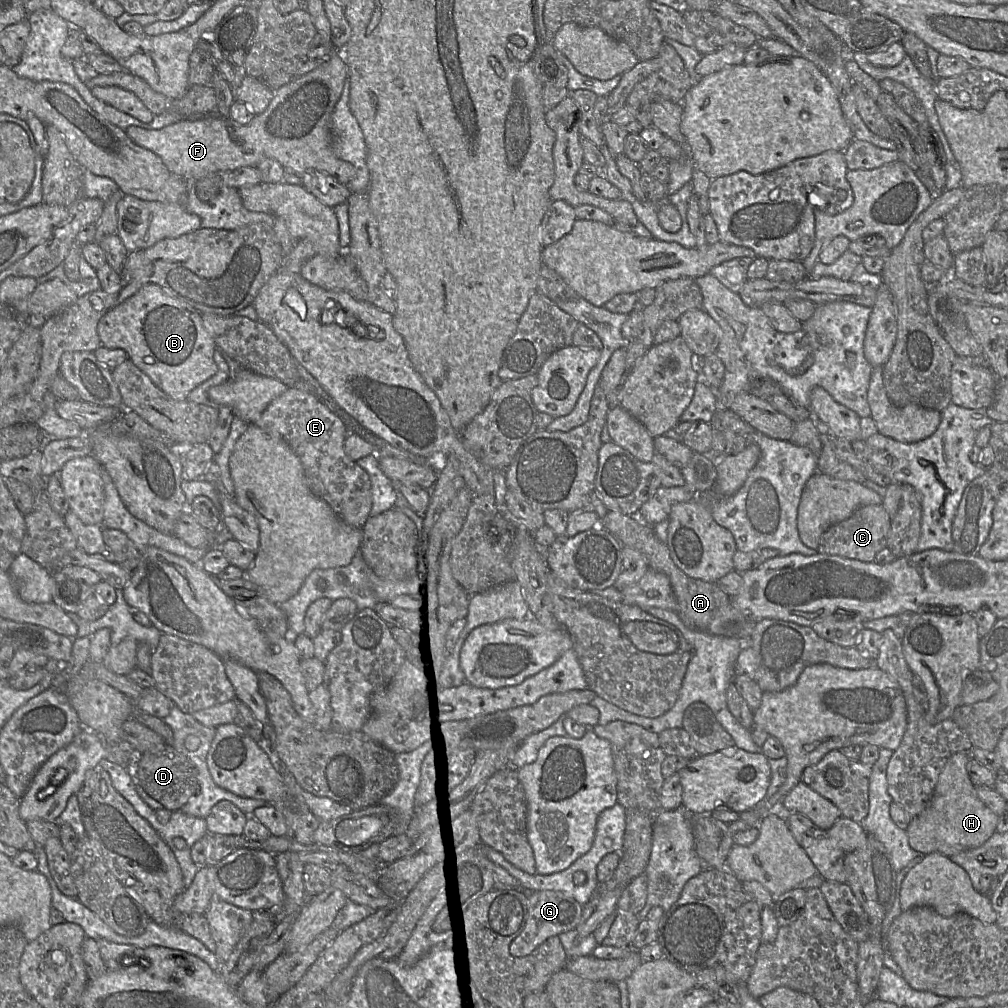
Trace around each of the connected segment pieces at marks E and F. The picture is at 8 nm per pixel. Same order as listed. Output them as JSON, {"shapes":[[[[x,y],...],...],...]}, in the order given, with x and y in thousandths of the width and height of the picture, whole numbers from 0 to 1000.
{"shapes":[[[[286,385],[268,399],[253,422],[276,429],[297,453],[309,488],[326,500],[342,519],[359,524],[367,512],[369,489],[366,471],[341,447],[344,422],[314,393]]],[[[332,48],[325,60],[274,88],[265,108],[253,114],[246,123],[237,123],[227,116],[212,112],[201,116],[182,118],[156,129],[128,125],[124,131],[134,143],[157,154],[169,171],[185,177],[188,181],[193,181],[217,170],[255,165],[260,158],[270,157],[275,159],[283,169],[290,170],[295,174],[299,174],[305,169],[316,169],[344,185],[353,175],[352,166],[331,153],[327,127],[329,112],[344,77],[344,64],[337,54],[337,49]]]]}

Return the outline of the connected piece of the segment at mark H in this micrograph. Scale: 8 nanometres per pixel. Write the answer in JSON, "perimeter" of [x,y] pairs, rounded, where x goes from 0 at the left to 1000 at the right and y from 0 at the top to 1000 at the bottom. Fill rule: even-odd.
{"perimeter":[[[950,746],[939,754],[923,795],[912,809],[905,812],[899,825],[902,838],[909,845],[918,849],[932,846],[942,850],[972,840],[988,825],[991,811],[968,788],[968,781],[959,766],[962,752],[963,746]]]}

